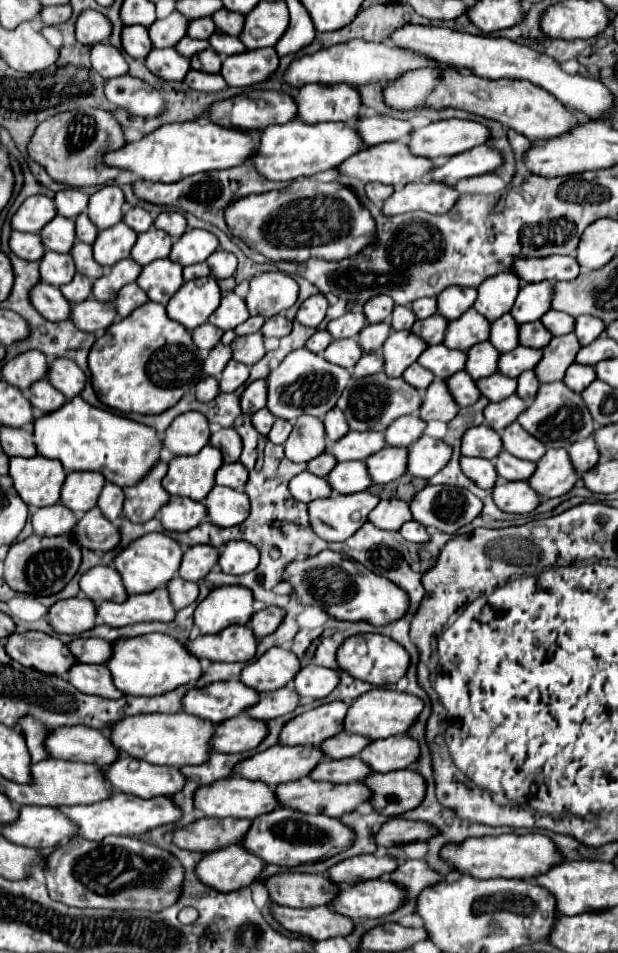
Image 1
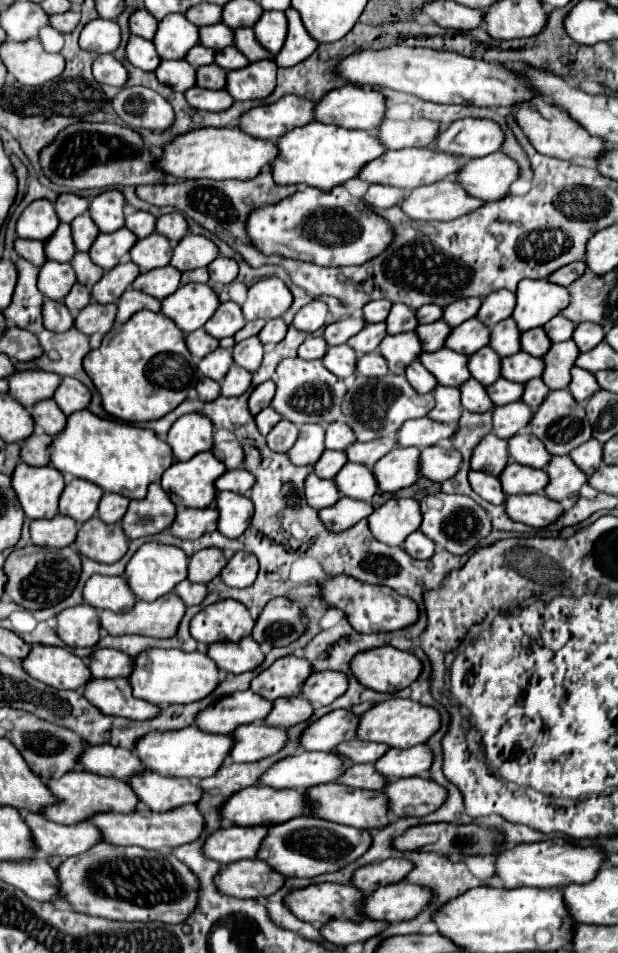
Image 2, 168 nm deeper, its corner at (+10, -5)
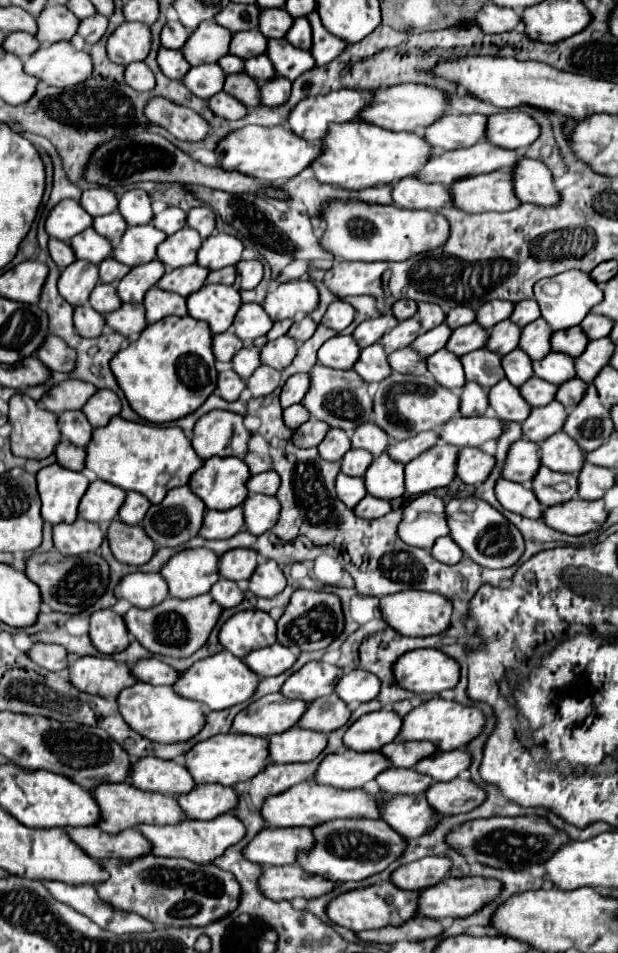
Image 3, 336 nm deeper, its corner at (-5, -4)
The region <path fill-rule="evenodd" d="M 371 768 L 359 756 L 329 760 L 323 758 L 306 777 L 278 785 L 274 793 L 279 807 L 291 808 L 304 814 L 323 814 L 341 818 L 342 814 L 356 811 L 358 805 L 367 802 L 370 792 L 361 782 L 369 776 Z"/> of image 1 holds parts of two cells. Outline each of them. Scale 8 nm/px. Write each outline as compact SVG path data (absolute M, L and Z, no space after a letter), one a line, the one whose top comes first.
M359 756L338 760L323 758L321 763L316 764L315 768L310 771L308 777L321 782L347 784L362 781L369 776L370 771L371 768L360 760Z
M308 776L278 785L274 793L279 802L279 807L291 808L304 814L323 814L331 818L341 818L342 814L356 811L358 805L367 802L370 792L364 784L352 782L347 784L334 784L311 780Z

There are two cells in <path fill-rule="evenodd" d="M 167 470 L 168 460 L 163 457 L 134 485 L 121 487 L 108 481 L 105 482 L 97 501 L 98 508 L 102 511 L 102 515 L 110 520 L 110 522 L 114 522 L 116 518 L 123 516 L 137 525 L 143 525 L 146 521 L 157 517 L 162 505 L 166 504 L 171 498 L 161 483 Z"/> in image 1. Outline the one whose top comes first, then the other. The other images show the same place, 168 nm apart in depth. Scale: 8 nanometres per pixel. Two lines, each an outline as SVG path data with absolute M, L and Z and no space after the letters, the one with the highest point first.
M161 458L136 484L123 487L123 517L137 525L157 517L170 494L162 487L161 480L168 470L168 460Z
M107 481L104 487L102 487L97 505L100 511L102 511L102 515L110 522L114 522L116 518L123 515L124 499L123 487Z

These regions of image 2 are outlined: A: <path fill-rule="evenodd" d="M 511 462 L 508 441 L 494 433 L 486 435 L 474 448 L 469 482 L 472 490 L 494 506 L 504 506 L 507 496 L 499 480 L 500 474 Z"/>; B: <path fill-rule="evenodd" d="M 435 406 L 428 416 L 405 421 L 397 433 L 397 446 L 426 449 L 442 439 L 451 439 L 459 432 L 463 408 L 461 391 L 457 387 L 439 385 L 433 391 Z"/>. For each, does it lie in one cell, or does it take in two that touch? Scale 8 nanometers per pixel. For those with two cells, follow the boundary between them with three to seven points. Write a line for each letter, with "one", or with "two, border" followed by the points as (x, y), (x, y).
A: two, border (471, 470), (488, 472), (499, 477)
B: two, border (428, 416), (433, 420), (458, 422)

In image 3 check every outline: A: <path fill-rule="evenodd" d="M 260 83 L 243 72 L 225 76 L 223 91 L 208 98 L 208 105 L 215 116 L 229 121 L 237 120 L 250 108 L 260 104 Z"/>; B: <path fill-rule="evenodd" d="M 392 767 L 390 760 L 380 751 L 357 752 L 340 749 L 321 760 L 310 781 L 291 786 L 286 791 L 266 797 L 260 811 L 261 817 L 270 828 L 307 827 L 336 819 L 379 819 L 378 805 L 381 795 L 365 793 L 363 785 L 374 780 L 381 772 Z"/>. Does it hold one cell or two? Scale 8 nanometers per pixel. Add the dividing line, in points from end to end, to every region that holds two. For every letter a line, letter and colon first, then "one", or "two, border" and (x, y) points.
A: two, border (223, 91), (236, 97), (247, 109)
B: two, border (309, 781), (344, 789), (362, 789)

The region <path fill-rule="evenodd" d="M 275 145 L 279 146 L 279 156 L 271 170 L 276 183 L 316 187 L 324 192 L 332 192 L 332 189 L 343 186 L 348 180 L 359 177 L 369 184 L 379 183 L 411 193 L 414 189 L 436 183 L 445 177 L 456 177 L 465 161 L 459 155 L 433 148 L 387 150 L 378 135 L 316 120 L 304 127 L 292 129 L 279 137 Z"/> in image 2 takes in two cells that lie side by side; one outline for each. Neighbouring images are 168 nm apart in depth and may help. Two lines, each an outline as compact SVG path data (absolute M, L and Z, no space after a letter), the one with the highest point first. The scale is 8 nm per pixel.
M312 121L297 127L275 141L279 156L271 166L273 178L279 185L310 186L324 192L343 186L348 180L359 177L364 165L375 161L387 152L378 135L361 129L350 130L337 125Z
M406 148L400 150L387 150L383 156L364 165L359 178L369 184L382 184L396 187L406 193L414 189L441 181L445 177L456 177L464 164L465 159L452 153L436 151L433 148Z

